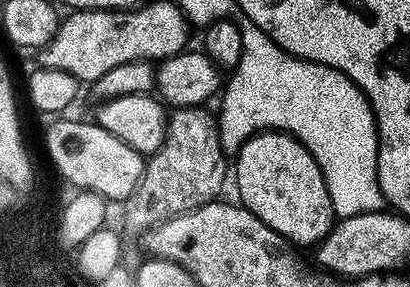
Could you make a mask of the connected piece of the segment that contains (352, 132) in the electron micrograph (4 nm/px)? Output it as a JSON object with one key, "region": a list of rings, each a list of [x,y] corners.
{"region":[[[241,17],[238,25],[241,32],[240,62],[231,71],[232,79],[229,82],[227,79],[219,99],[221,102],[218,125],[220,143],[225,155],[239,154],[240,145],[262,130],[282,130],[286,134],[293,134],[322,168],[322,176],[326,188],[329,189],[330,201],[337,219],[384,210],[386,201],[378,182],[380,132],[376,129],[376,118],[372,114],[372,105],[368,103],[367,96],[349,80],[343,70],[294,57],[282,49],[272,39],[272,35],[262,32],[262,28],[258,28],[258,24],[248,18]]]}

